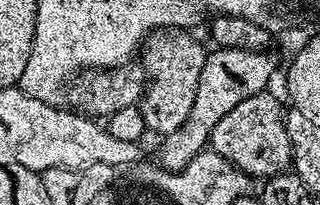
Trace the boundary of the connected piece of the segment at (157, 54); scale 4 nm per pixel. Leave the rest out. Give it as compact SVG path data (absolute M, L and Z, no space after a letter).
M165 27L152 32L142 44L142 66L146 76L144 93L139 108L149 132L163 137L174 133L190 117L194 105L194 89L198 89L198 77L202 77L202 65L206 50L195 39L191 30L183 27Z

